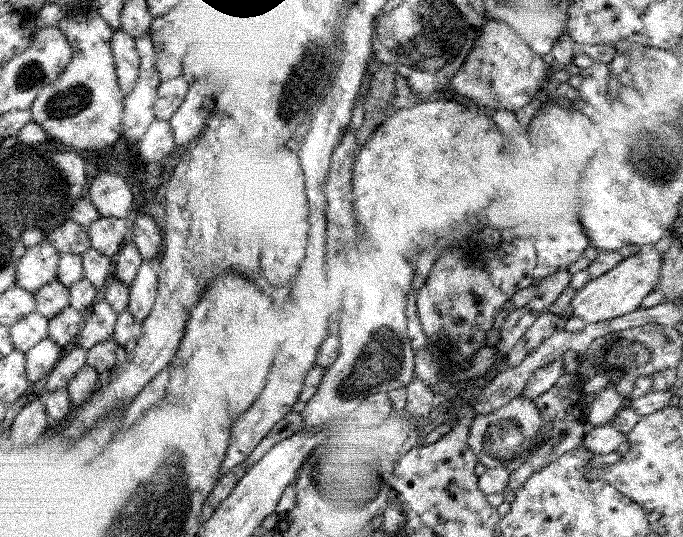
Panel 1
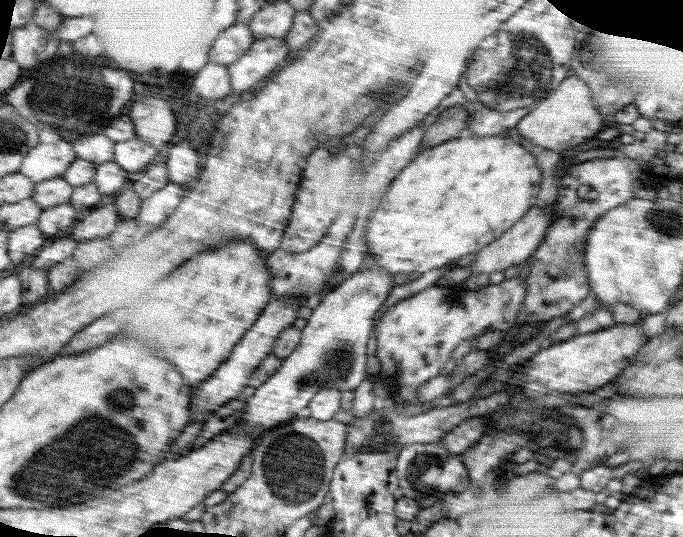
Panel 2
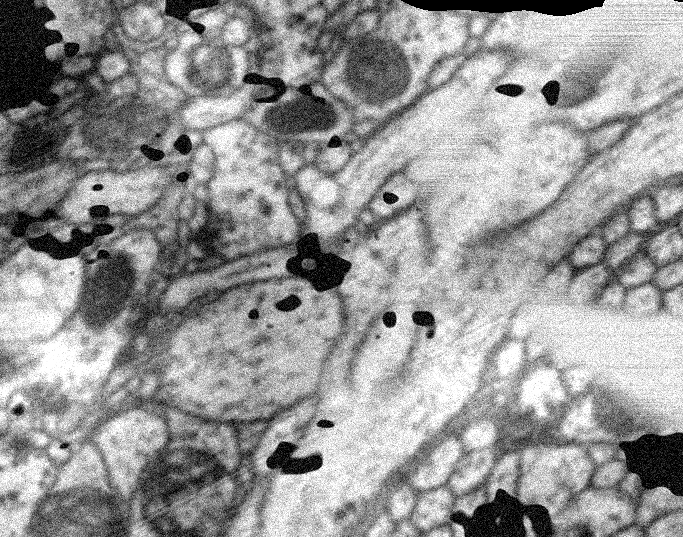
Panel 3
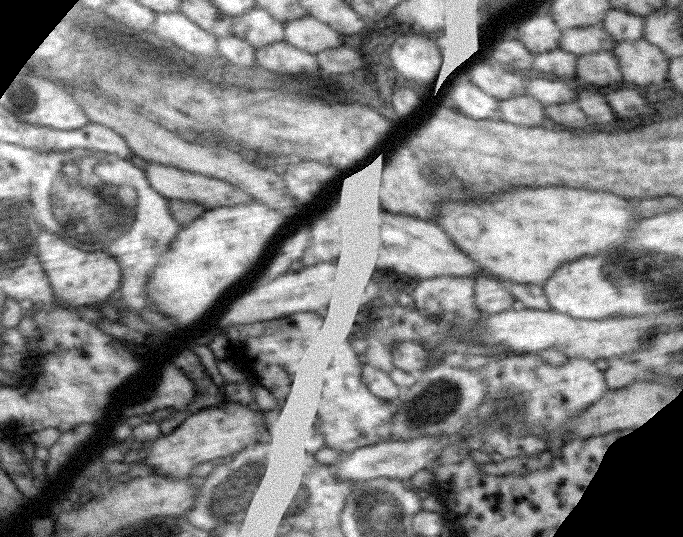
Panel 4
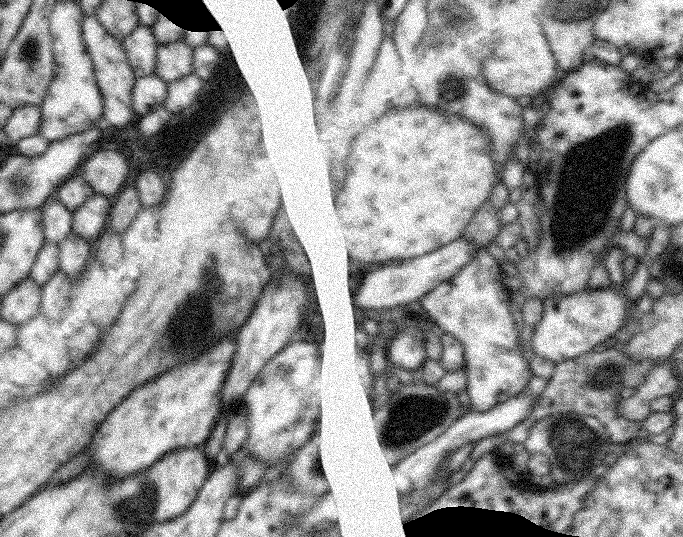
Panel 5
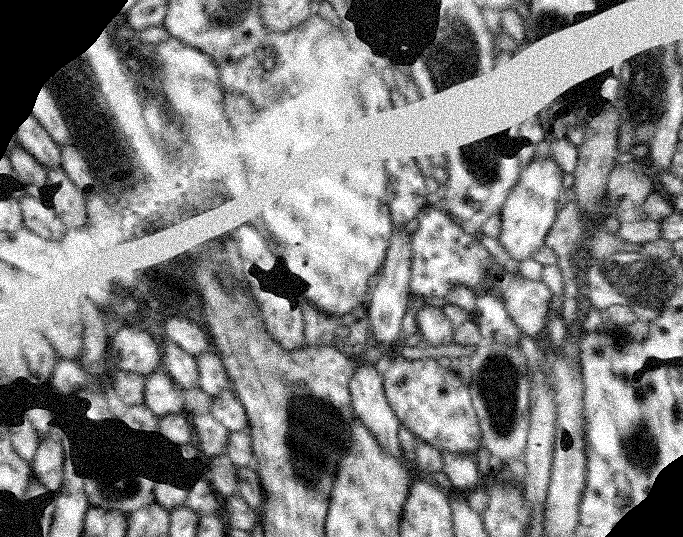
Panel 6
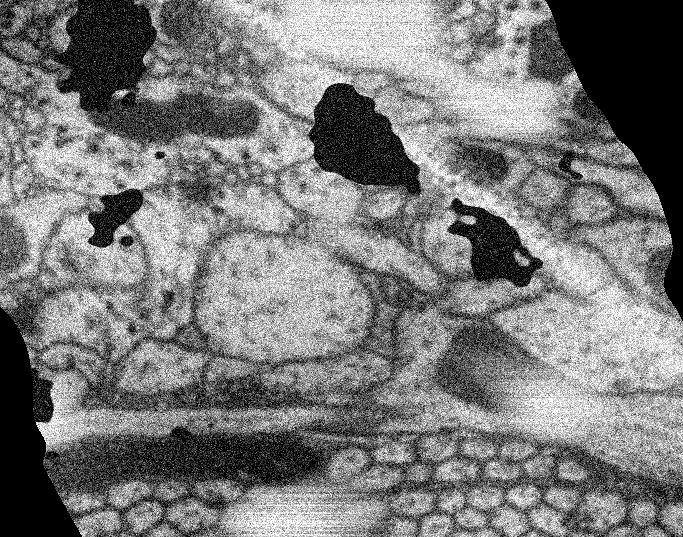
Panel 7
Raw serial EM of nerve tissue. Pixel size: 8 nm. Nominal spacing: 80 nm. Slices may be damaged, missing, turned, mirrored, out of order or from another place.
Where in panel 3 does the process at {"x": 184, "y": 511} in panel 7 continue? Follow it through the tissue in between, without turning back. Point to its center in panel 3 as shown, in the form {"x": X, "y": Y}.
{"x": 432, "y": 508}

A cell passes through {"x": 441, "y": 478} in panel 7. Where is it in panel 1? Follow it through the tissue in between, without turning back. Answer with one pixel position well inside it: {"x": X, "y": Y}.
{"x": 100, "y": 325}

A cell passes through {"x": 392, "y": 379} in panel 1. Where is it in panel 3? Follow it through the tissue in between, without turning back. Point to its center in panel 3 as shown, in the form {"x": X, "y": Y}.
{"x": 334, "y": 200}

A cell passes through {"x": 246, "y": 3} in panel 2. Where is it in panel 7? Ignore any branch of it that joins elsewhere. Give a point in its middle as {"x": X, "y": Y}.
{"x": 160, "y": 536}

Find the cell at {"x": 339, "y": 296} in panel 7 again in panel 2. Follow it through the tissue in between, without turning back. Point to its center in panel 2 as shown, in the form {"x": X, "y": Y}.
{"x": 458, "y": 196}

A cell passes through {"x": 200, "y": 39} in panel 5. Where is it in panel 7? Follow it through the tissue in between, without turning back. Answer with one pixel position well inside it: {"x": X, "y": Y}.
{"x": 138, "y": 519}

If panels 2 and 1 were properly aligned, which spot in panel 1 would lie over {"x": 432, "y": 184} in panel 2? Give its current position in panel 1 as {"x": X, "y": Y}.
{"x": 392, "y": 159}

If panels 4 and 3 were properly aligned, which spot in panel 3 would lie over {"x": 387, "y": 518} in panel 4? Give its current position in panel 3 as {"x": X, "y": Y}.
{"x": 207, "y": 55}

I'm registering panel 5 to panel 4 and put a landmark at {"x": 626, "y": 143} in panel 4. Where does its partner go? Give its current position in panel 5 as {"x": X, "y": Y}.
{"x": 61, "y": 398}

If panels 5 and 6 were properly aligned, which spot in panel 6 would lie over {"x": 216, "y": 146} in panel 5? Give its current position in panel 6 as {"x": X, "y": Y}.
{"x": 194, "y": 253}

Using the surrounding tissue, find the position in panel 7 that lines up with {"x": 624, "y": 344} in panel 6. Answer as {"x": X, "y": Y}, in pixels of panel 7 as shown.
{"x": 489, "y": 39}

